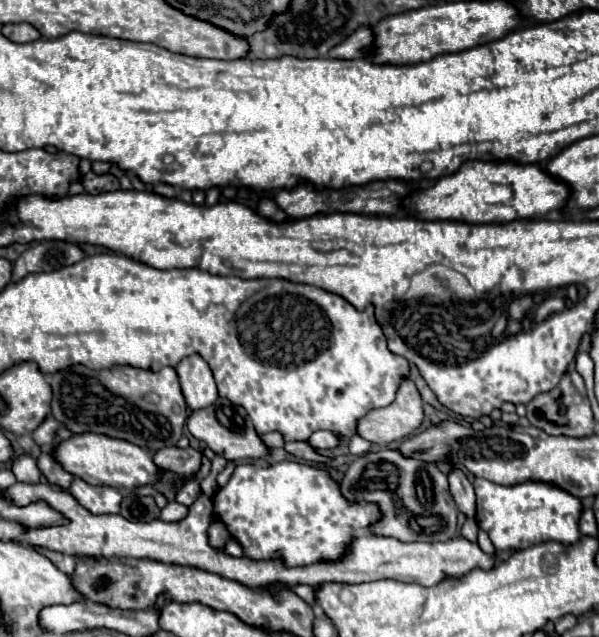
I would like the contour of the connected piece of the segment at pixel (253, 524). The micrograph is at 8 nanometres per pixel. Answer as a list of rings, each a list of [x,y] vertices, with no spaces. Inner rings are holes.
[[[256,461],[238,465],[230,481],[216,491],[212,501],[212,519],[226,525],[230,537],[244,549],[244,557],[252,561],[280,559],[286,567],[306,567],[320,561],[340,561],[350,551],[352,541],[360,533],[366,533],[370,525],[378,523],[378,519],[382,517],[376,503],[348,501],[340,491],[340,483],[334,481],[326,469],[316,469],[312,465],[292,461]]]

